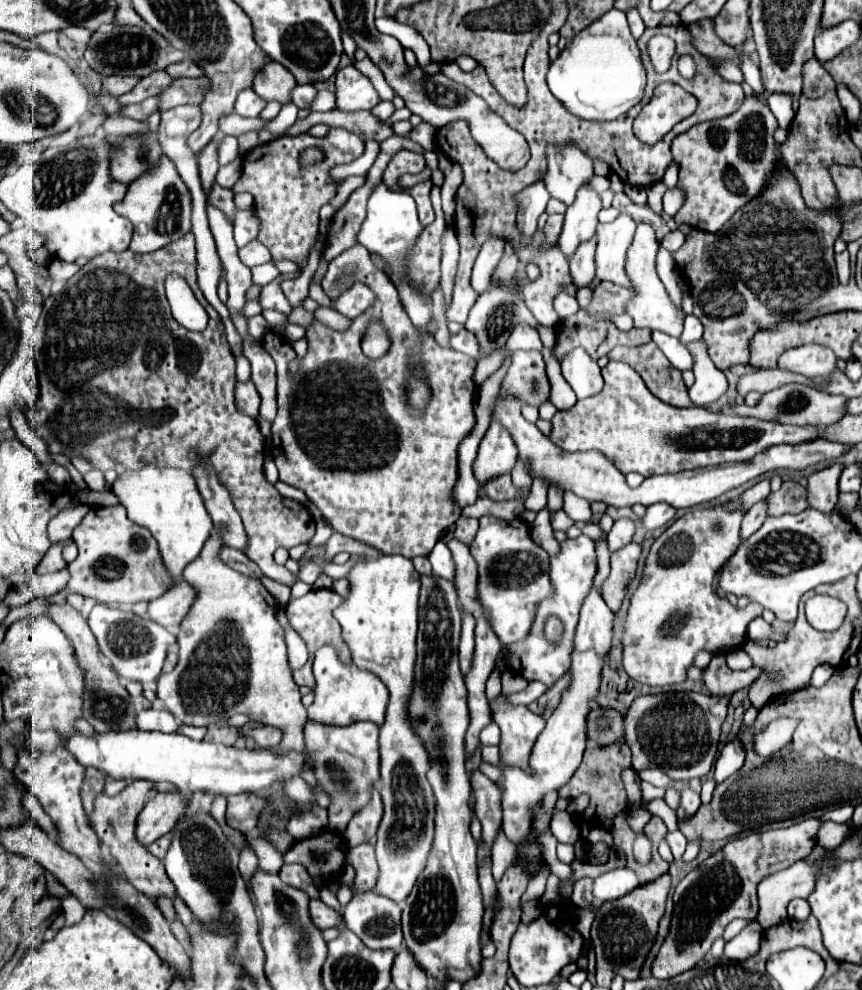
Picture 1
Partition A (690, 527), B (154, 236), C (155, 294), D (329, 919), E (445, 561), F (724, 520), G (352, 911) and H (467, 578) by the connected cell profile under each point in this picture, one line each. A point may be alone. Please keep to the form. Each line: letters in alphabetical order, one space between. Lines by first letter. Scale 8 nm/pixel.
A F
B
C
D
E
G
H

